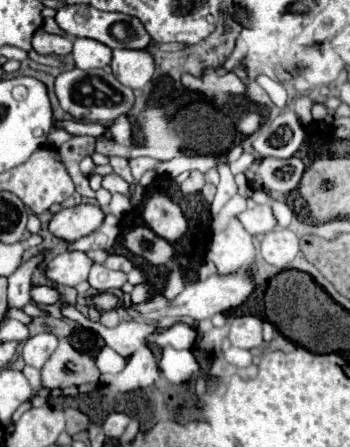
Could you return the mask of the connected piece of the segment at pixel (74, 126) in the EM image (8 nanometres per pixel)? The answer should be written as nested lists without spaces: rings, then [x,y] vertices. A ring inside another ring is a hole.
[[[60,120],[54,122],[54,128],[62,128],[72,136],[100,136],[106,126],[96,124],[96,122],[78,122],[78,120]]]

